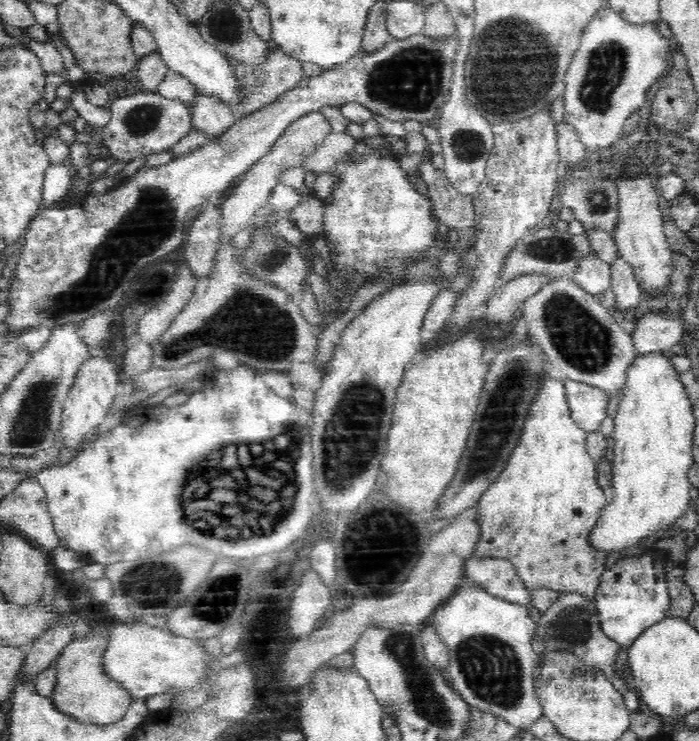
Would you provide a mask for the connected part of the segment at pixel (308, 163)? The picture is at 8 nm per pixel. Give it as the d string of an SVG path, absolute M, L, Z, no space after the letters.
M330 133L322 140L322 144L316 148L306 160L304 160L304 170L313 171L316 174L322 172L332 172L338 162L354 150L357 141L354 137L344 133Z

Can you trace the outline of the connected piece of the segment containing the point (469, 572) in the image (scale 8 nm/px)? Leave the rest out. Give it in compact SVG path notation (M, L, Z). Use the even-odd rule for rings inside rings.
M472 554L464 562L464 574L485 592L512 604L531 606L531 590L525 586L514 565L504 558L481 558Z

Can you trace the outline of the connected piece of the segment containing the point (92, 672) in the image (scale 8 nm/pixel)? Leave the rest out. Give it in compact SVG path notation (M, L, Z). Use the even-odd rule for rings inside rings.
M106 623L106 629L104 634L97 626L93 628L90 635L79 639L74 638L58 656L56 688L50 697L58 711L72 716L72 719L80 723L109 725L118 722L124 718L126 710L130 708L134 699L120 683L110 679L104 671L102 660L110 642L109 623Z

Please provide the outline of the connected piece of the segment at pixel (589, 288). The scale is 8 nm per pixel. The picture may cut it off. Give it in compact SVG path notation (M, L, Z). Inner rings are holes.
M595 252L586 254L571 278L582 290L598 297L611 288L611 266L600 260Z

